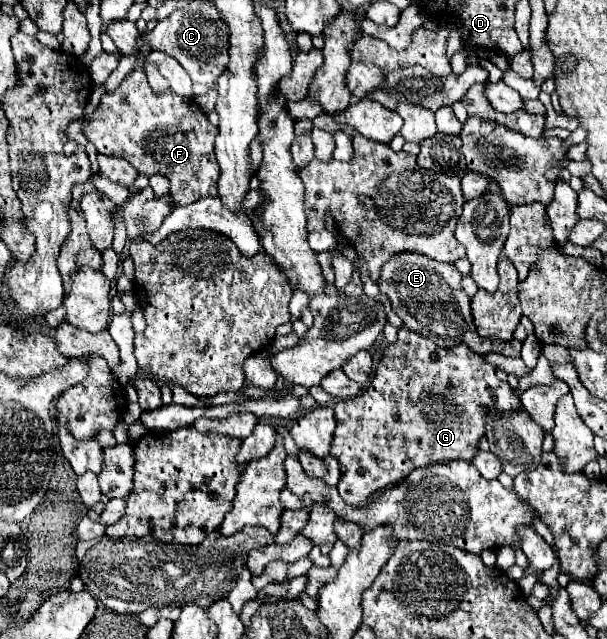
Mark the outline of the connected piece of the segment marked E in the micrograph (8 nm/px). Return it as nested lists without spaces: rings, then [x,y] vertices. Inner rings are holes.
[[[415,252],[397,254],[395,258],[391,258],[391,262],[385,262],[383,266],[383,272],[379,276],[379,292],[389,298],[393,312],[403,320],[409,330],[429,338],[441,348],[465,344],[477,354],[497,352],[503,356],[519,356],[521,352],[523,344],[515,338],[509,342],[499,342],[481,338],[477,334],[469,310],[469,298],[461,288],[461,274],[453,264],[435,262]]]

